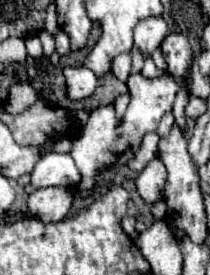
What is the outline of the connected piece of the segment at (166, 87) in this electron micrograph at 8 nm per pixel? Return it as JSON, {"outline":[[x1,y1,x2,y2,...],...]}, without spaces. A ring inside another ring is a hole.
{"outline":[[130,74,128,90,130,90,130,104,128,104,122,124,118,124,118,120,114,116,114,106,96,108,90,114,88,122,82,126,82,132,74,142,74,148,70,154,82,174,78,192,90,192,94,188,94,184,98,180,96,172,100,168,122,166,122,164,126,164,128,158,134,156,134,152,138,150,138,146,142,142,142,136,150,130,156,130,160,118,168,110,172,110,172,104,174,104,176,92,178,92,178,82,172,80,168,74,164,74,162,78,156,78,156,80,146,80,142,74]]}

